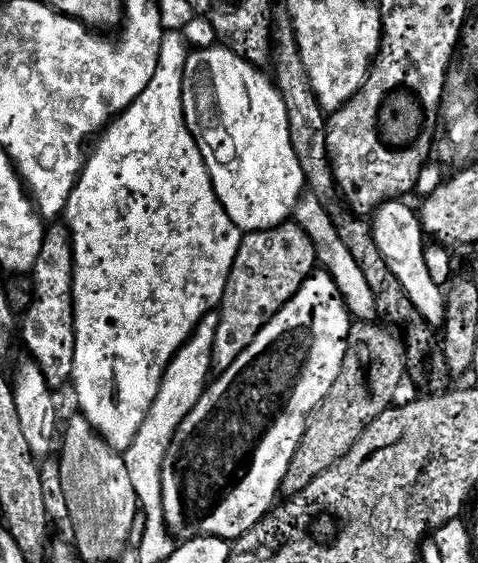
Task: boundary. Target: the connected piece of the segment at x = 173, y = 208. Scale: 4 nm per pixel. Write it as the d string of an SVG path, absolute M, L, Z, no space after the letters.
M166 32L155 79L151 79L151 83L147 83L147 91L143 91L143 95L139 95L139 99L135 99L131 107L123 110L120 117L114 117L96 138L63 214L73 239L75 367L71 389L77 392L77 405L81 408L78 409L80 416L86 417L91 427L95 427L97 434L111 448L118 451L131 447L135 435L139 435L139 427L143 427L143 419L147 419L147 411L151 409L151 403L155 403L155 395L159 395L161 380L173 356L189 342L189 336L196 331L197 324L220 306L227 287L227 279L231 275L231 267L235 263L235 255L239 255L243 236L241 229L235 227L235 223L231 223L223 203L219 203L219 195L215 195L215 187L211 183L211 175L197 146L197 140L191 135L185 122L183 83L185 82L185 61L189 58L190 52L190 46L185 44L184 32Z

